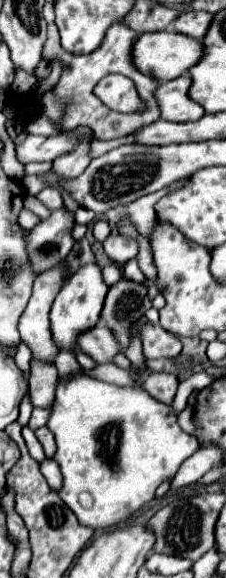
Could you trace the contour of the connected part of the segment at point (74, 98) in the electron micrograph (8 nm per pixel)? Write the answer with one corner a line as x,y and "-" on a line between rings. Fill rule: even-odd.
55,23
49,25
49,37
47,37
47,43
45,43
45,59
51,59
51,57
59,57
63,61
63,75
57,83
57,95
67,101
67,113
63,117
63,127
65,129
75,129
77,125
87,125
95,131
95,137
97,139
117,139
117,137
127,137
131,135
133,131
141,129
143,125
151,125
155,121
159,121
159,105
155,105
155,85
159,85
159,81
151,75
145,75
141,71
137,71
137,67
133,65
133,57
131,57
131,49
137,41
139,33
131,31
125,23
113,23
107,31
107,37
103,39
101,47
89,55
73,55
73,53
67,53
63,51
63,47
59,45
59,37
57,37
57,29
55,29
-
109,73
121,73
129,79
133,79
141,99
147,103
147,111
141,111
141,113
117,113
113,109
109,109
107,105
101,103
99,97
93,95
93,87

